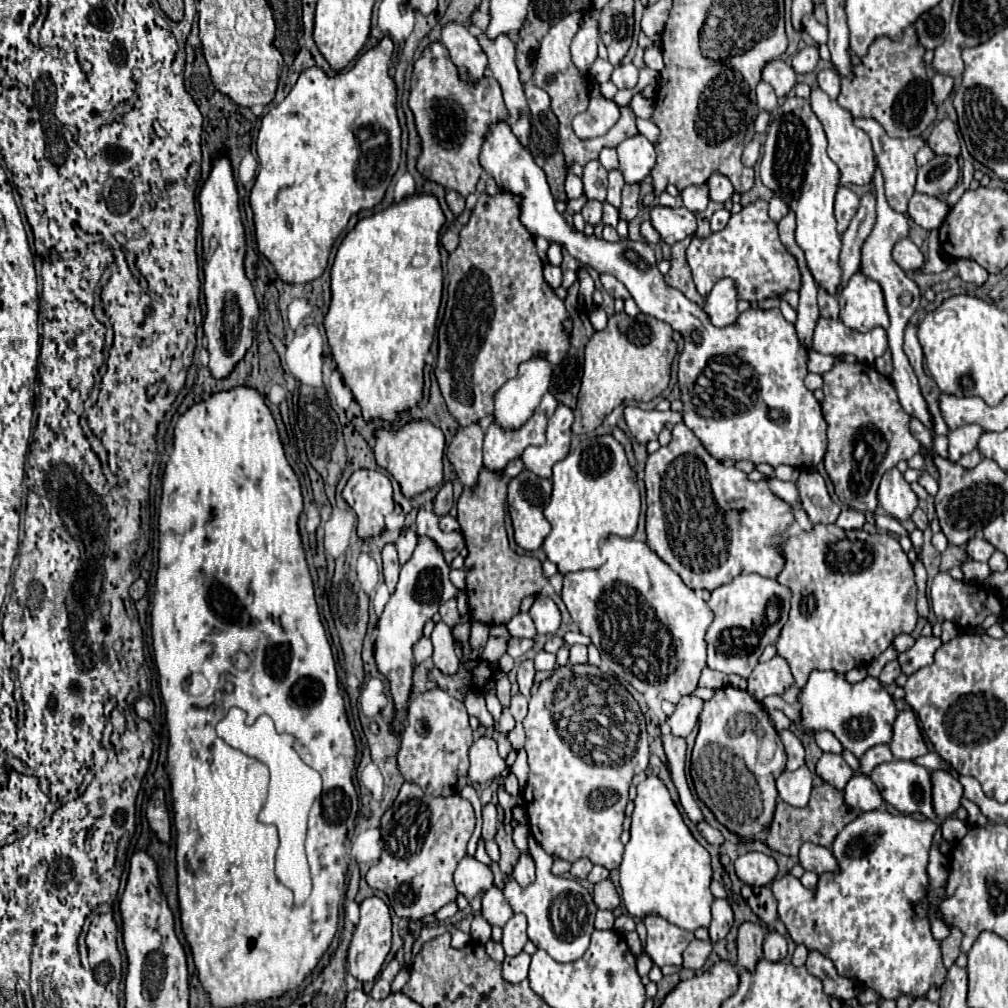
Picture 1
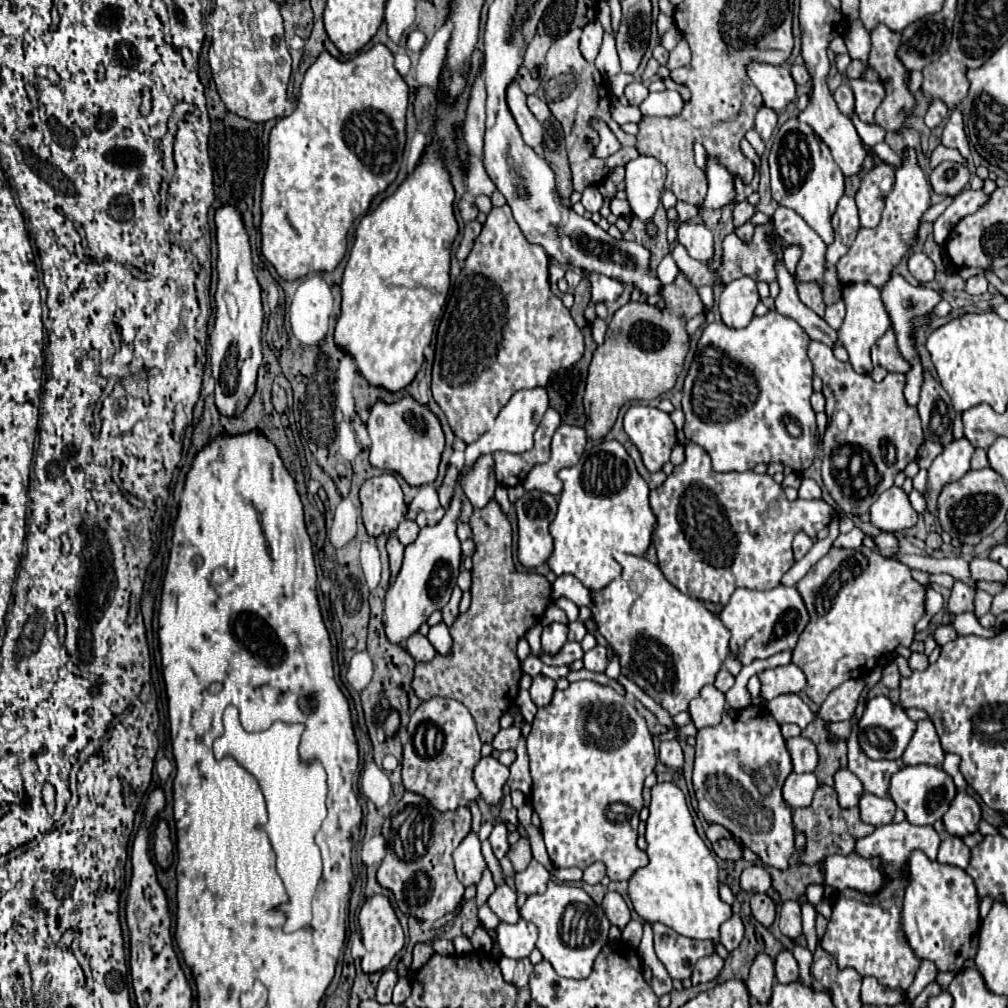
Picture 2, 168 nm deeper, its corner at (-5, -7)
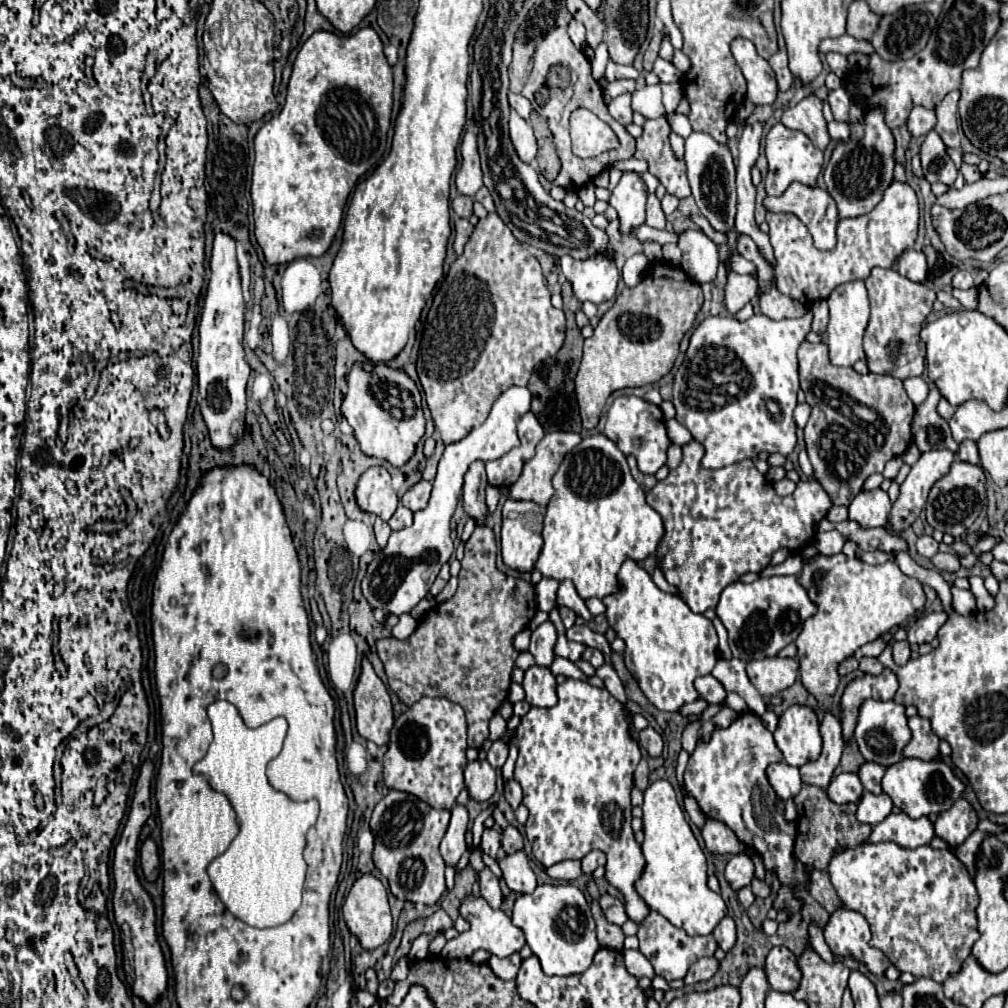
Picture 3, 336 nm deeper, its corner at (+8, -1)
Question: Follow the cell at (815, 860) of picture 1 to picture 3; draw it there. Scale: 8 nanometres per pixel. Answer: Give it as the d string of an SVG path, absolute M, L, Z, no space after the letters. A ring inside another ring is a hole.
M864 842L830 860L830 880L846 908L860 912L872 930L870 944L914 978L944 982L970 956L978 934L978 894L966 866L952 850L902 848L896 842Z

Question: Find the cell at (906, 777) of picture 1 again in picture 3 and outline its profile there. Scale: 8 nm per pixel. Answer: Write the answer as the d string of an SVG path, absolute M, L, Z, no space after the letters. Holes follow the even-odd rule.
M904 758L902 762L890 766L882 780L882 790L892 798L894 806L898 806L902 812L906 812L910 818L940 814L948 810L956 800L960 800L966 792L964 782L952 772L948 764L944 764L940 758L932 762L922 762L916 758Z

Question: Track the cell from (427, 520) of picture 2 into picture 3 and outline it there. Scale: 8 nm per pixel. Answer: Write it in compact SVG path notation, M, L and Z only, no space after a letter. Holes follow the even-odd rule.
M420 480L408 488L408 492L402 496L402 504L412 512L422 510L422 506L426 506L430 498L430 490L432 490L432 484L428 480Z

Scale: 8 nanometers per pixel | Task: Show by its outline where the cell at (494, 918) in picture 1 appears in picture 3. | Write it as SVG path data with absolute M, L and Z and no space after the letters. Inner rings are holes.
M484 868L480 872L480 894L482 898L486 898L486 902L492 906L492 908L500 908L502 906L502 892L500 892L500 882L498 878L490 872L490 868Z

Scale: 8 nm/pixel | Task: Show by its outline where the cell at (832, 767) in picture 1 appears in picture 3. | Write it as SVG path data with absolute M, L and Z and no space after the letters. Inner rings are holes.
M840 774L830 782L826 792L836 804L850 804L862 798L864 788L858 774Z

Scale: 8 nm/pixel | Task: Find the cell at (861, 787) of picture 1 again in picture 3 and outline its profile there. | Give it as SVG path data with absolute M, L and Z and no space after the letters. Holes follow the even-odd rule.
M864 792L862 800L858 802L858 812L856 812L856 818L864 824L870 824L870 826L876 826L880 824L890 812L892 812L894 804L892 800L886 796L886 794L870 794L870 792Z

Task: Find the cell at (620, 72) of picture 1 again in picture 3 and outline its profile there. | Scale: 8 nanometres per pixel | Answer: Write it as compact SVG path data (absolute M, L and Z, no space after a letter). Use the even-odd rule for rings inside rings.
M622 94L622 96L618 96L618 98L614 98L612 102L610 102L610 106L608 106L608 110L610 110L610 114L620 122L620 124L624 124L624 126L628 126L628 124L632 124L632 108L630 108L630 96L632 94Z

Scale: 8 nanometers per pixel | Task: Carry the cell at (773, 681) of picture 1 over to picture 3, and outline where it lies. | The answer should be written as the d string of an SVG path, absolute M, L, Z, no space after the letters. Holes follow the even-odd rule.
M762 658L748 662L748 678L768 700L790 688L798 678L798 660L794 658Z

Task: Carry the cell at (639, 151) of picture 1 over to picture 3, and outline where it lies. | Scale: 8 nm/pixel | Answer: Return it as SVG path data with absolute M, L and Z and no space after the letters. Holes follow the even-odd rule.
M624 172L618 186L610 196L610 206L616 208L620 218L620 232L632 234L634 228L646 220L646 184L638 178L636 172Z

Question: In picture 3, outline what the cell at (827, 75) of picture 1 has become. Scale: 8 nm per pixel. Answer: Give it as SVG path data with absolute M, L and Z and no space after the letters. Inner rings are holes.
M838 88L838 90L828 92L828 102L832 106L834 120L838 120L838 122L848 122L850 120L850 116L848 116L850 98L848 98L848 94L846 94L844 88Z

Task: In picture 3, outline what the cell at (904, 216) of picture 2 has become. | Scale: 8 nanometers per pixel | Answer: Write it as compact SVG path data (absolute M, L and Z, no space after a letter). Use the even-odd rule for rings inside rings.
M894 180L872 212L838 222L838 244L830 252L822 252L812 244L808 228L794 214L766 214L766 222L770 224L770 244L776 258L778 292L810 306L812 300L826 300L844 282L866 280L874 266L892 268L902 252L916 242L918 198L906 182Z

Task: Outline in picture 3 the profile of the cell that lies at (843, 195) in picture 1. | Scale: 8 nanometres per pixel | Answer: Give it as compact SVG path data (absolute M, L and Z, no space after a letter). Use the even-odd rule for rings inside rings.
M792 182L784 194L780 196L766 196L764 208L768 212L786 212L790 210L796 214L810 230L814 242L828 244L822 248L832 248L830 244L836 242L836 224L838 224L838 210L834 200L826 190L804 186L800 182Z

